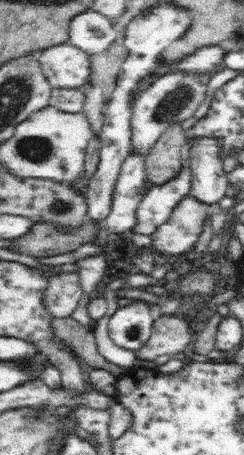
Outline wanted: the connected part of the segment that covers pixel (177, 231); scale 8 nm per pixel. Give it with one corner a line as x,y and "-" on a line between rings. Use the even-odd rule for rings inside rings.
189,194
177,208
167,223
157,228
151,235
151,244
159,254
183,254
191,251
199,241
206,221
222,211
220,204
204,204

